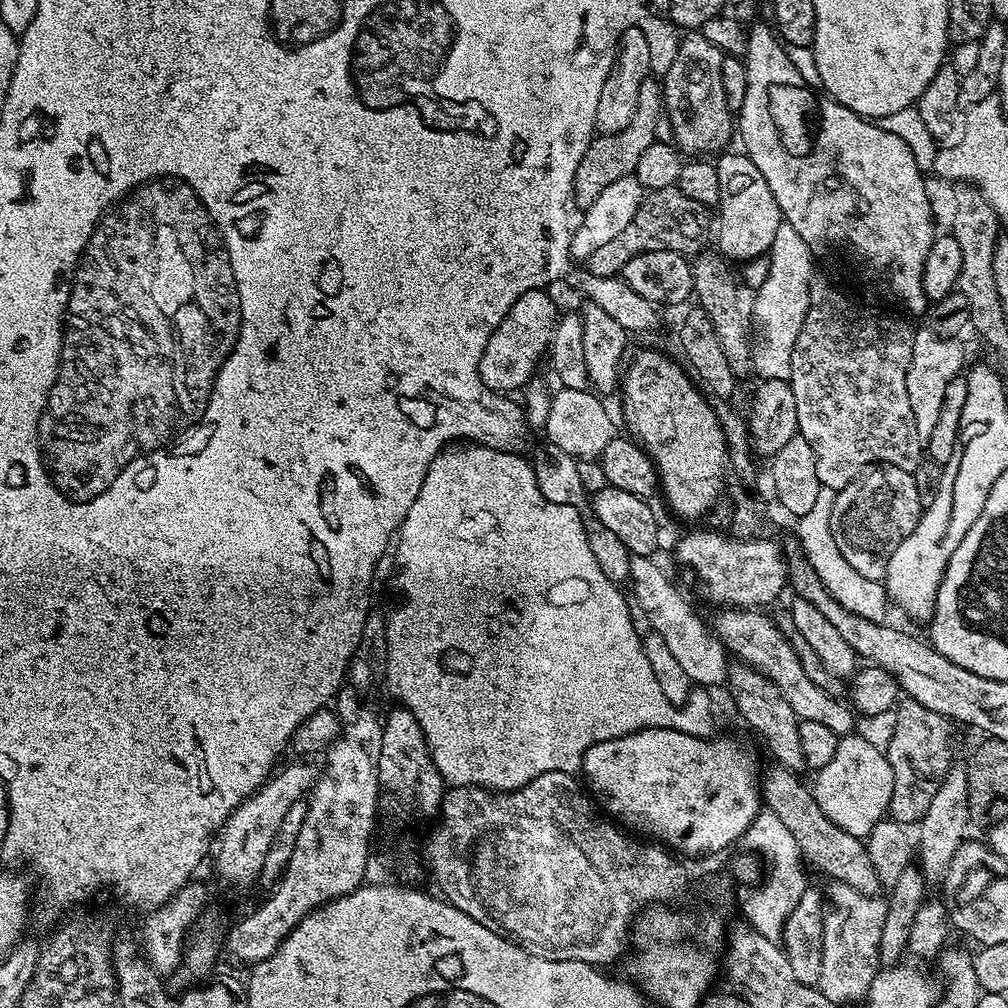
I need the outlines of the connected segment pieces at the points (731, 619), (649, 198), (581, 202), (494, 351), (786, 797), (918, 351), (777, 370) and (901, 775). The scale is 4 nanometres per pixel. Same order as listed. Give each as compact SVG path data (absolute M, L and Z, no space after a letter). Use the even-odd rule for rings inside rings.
M735 606L725 607L716 616L716 624L714 623L714 632L719 637L721 643L726 647L729 653L741 656L745 665L755 668L761 672L764 676L772 680L775 686L778 686L778 690L785 696L786 702L790 704L790 709L794 710L794 714L798 720L805 720L806 722L819 722L825 724L829 730L834 730L836 736L846 736L853 731L852 728L856 724L857 717L854 715L853 709L849 707L843 699L838 697L830 697L819 686L814 686L813 682L810 682L808 675L805 675L805 671L802 670L802 665L798 660L798 655L795 654L795 650L792 645L788 643L785 633L781 632L779 627L768 616L763 616L763 611L749 610L746 608L738 608Z
M673 186L656 191L649 191L644 200L638 206L638 214L626 225L626 230L622 234L616 235L610 242L605 242L586 261L586 268L595 275L604 277L619 277L623 273L624 267L629 264L638 254L643 252L653 252L654 250L674 250L685 254L695 254L705 247L704 235L708 232L708 212L704 206L698 207L686 194L680 192L679 187Z
M649 74L642 82L642 90L638 90L638 106L634 110L634 118L621 132L597 135L590 142L586 154L582 154L582 162L578 162L578 170L572 183L572 200L577 209L588 208L598 199L598 194L610 186L610 182L618 182L618 178L635 173L638 158L642 157L646 148L658 140L656 127L662 124L664 106L664 85L655 75Z
M537 290L522 294L514 306L502 318L502 322L490 334L486 350L482 350L480 377L484 387L493 394L512 394L512 391L523 389L533 379L540 359L545 359L549 351L552 334L556 330L558 311L556 304L547 296L547 291Z
M772 766L768 773L763 773L762 800L767 811L778 814L778 819L789 828L790 834L794 834L801 857L811 867L813 864L818 871L825 872L831 881L854 886L854 890L867 896L880 896L882 885L870 860L867 843L861 837L846 834L842 826L834 826L834 822L822 814L822 806L813 798L811 787L807 783L804 785L800 778L781 766Z
M927 326L921 327L921 332L919 329L915 333L910 370L906 374L906 394L910 394L910 410L914 410L914 430L918 430L918 438L922 442L930 438L934 425L938 423L938 413L942 410L942 397L946 394L946 386L950 386L950 382L955 376L961 375L965 367L964 348L960 342L951 336L934 334Z
M782 220L769 248L770 270L766 282L755 293L756 302L752 309L762 330L762 344L753 355L753 369L765 380L787 380L792 377L793 348L798 331L805 321L809 309L809 294L814 279L814 259L812 248L799 237L794 226ZM756 314L756 316L755 316Z
M907 698L899 701L895 712L896 721L892 732L887 733L886 743L886 755L894 774L894 794L890 794L888 816L902 825L916 826L926 810L930 810L930 802L934 802L934 794L938 794L944 775L953 767L953 725L948 717L926 710L926 706Z

